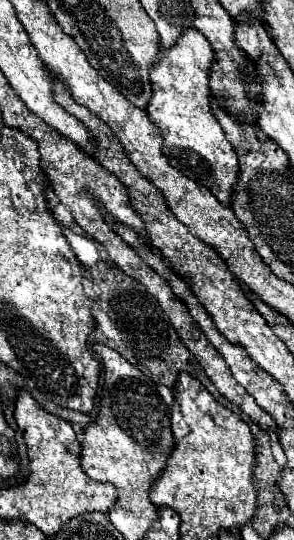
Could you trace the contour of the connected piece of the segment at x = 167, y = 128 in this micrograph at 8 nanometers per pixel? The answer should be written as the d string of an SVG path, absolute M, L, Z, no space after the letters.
M188 28L170 48L160 48L160 58L150 68L152 96L146 104L146 112L164 138L162 154L168 162L186 178L206 186L224 206L228 206L232 186L238 178L238 158L234 148L226 142L216 118L210 114L208 68L212 60L214 52L196 28Z

